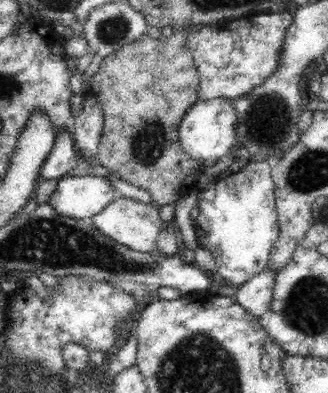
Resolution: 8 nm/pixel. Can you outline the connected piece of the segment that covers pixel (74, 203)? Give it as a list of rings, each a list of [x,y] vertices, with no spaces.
[[[66,175],[58,181],[48,203],[59,215],[90,220],[120,197],[121,193],[102,176]]]

